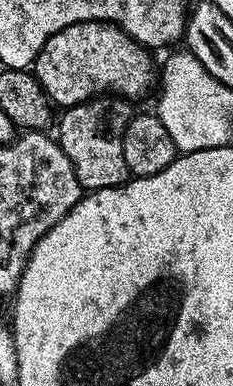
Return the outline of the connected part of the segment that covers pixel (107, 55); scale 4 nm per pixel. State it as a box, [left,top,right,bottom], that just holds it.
[32,22,156,108]

